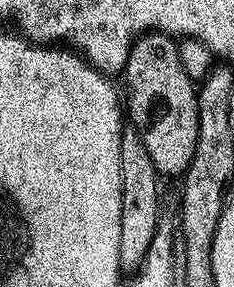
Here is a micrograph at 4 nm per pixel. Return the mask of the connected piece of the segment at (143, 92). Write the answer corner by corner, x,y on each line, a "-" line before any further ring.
146,34
134,40
129,57
123,69
125,84
129,87
128,123
137,131
153,169
162,177
180,177
189,169
195,154
195,142
199,138
199,110
197,109
197,88
195,82
183,70
178,45
164,34

